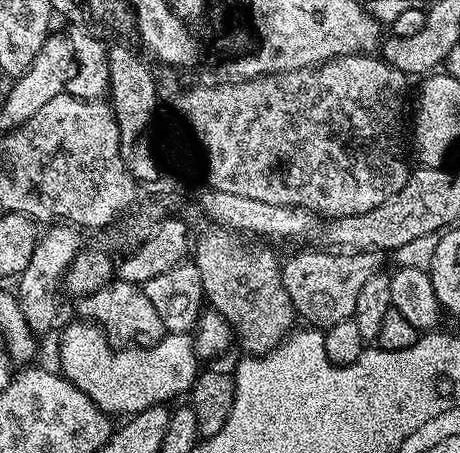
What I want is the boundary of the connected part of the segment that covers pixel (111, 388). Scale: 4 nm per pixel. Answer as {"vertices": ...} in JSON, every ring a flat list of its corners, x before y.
{"vertices":[[75,319,60,337,59,372,78,391,85,393,95,405,109,415,141,413,151,405,164,405,175,397,189,392,202,369,196,356,196,342,192,333,170,333,149,349,117,347,109,340,100,325,90,320]]}

